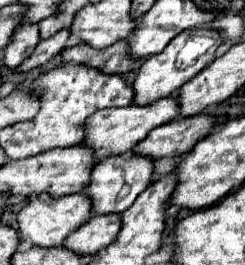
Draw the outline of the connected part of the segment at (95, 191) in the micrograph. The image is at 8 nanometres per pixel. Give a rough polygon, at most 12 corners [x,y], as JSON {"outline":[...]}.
{"outline":[[151,158],[95,164],[83,194],[93,214],[119,214],[147,188]]}

